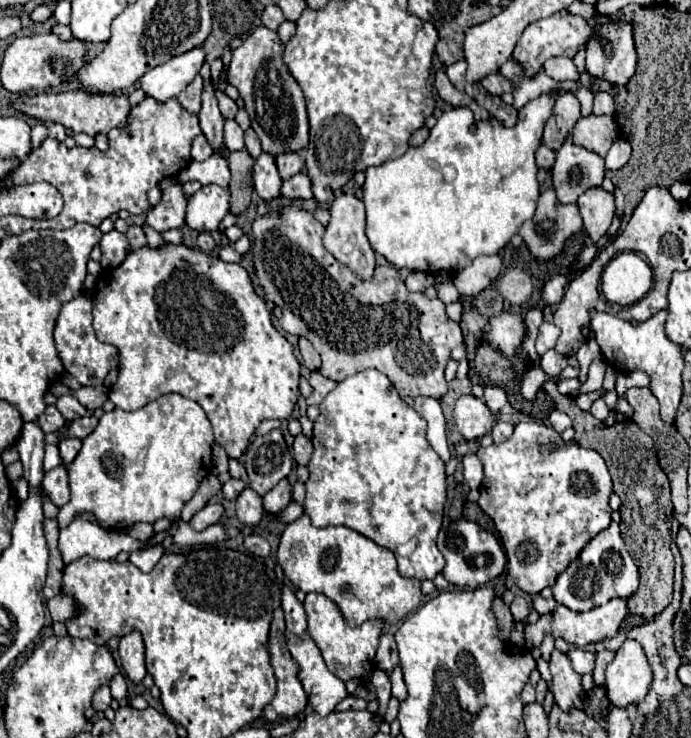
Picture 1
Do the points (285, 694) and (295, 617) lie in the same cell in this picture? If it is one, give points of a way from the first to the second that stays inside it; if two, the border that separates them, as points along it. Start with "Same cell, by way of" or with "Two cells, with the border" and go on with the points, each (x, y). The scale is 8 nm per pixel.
Two cells, with the border (280, 606), (284, 611), (287, 647), (290, 654), (292, 654), (292, 658), (294, 658), (299, 666), (299, 677), (304, 690), (308, 693), (309, 708)

